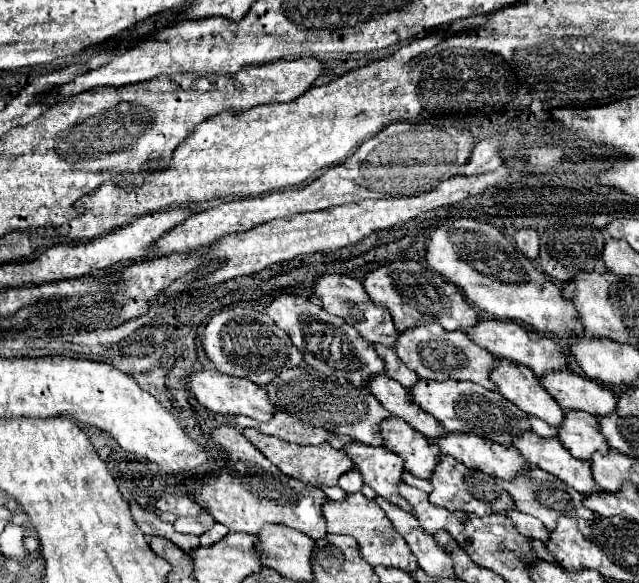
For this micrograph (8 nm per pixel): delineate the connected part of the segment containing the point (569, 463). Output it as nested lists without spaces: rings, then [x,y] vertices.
[[[524,434],[524,438],[516,438],[514,448],[520,450],[528,458],[532,466],[538,466],[568,486],[572,486],[580,494],[598,494],[602,488],[592,478],[592,470],[588,462],[576,460],[556,438],[542,438],[538,434]]]

